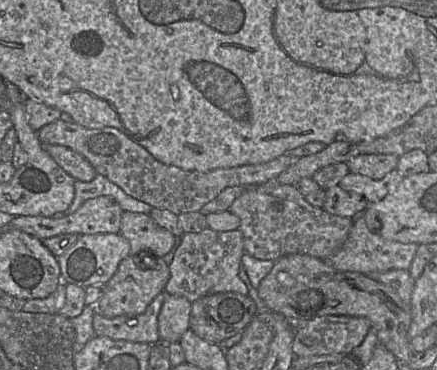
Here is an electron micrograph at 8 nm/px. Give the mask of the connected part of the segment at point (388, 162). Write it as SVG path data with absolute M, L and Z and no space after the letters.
M360 154L350 158L346 164L351 173L380 180L396 169L398 160L399 156L395 154Z

